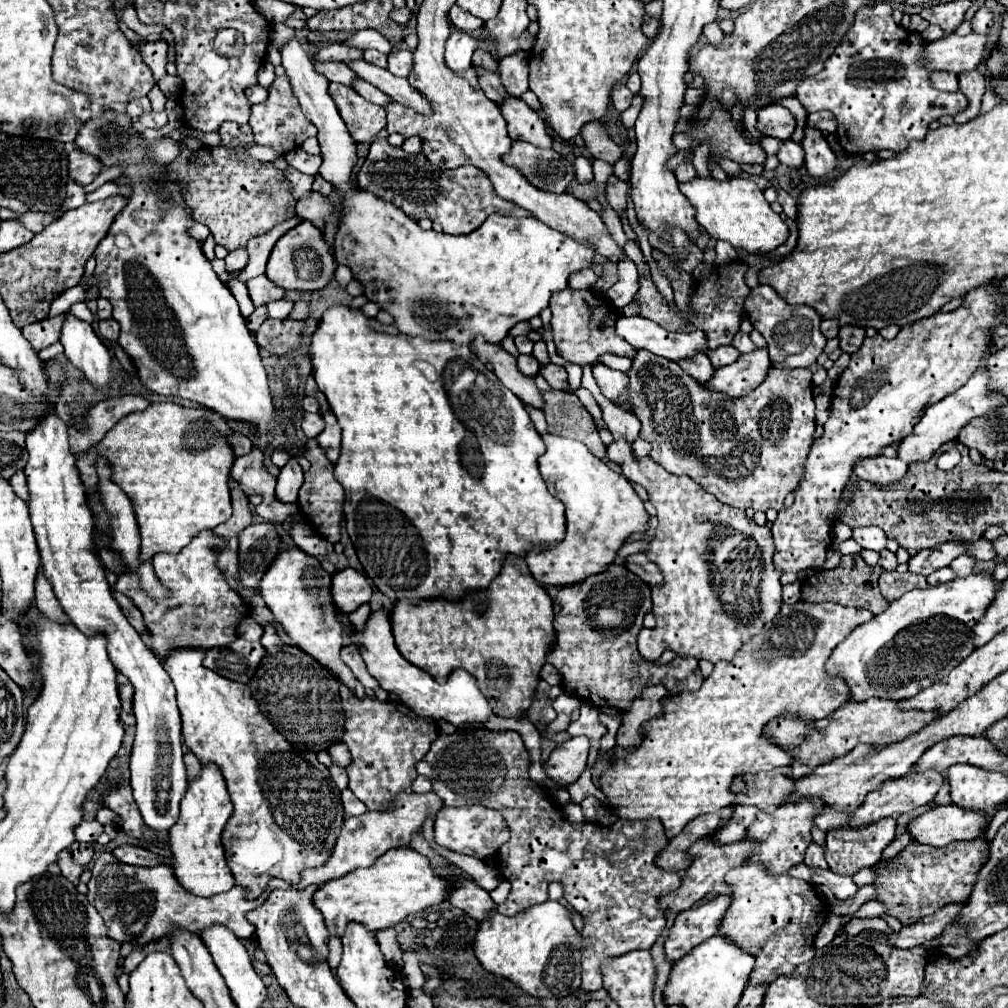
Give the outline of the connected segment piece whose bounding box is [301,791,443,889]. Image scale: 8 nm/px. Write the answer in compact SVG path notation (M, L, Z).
M429 791L425 795L399 793L395 797L393 805L395 805L393 811L367 811L361 817L345 819L331 859L323 867L303 871L303 875L301 875L301 889L307 887L307 885L313 885L313 883L321 885L321 883L327 883L329 879L343 877L345 873L349 873L349 871L353 871L357 867L373 865L377 861L377 857L381 857L391 847L407 847L409 841L411 841L411 835L421 831L427 813L429 811L437 813L443 807L443 803L439 803L439 799L437 799L437 795L433 791Z

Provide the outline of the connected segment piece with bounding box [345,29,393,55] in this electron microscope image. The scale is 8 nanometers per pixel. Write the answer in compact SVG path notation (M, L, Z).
M365 29L365 31L357 31L351 39L347 39L345 41L349 47L359 47L359 49L377 49L377 51L381 51L381 53L391 53L393 51L393 47L391 47L391 43L389 43L389 39L385 37L385 35L381 35L381 33L377 33L377 31L373 31L373 29Z

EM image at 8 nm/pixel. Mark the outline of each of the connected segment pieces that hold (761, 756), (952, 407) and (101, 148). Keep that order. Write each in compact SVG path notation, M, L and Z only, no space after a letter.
M783 603L775 619L769 621L759 635L743 643L731 661L715 663L711 675L703 681L699 691L667 697L663 701L663 713L643 723L643 741L623 759L615 759L599 779L599 787L605 793L609 807L613 807L621 819L629 821L659 819L665 835L673 839L683 831L687 821L703 813L717 813L733 803L733 795L729 793L733 777L747 773L755 775L759 771L789 765L791 757L761 735L763 727L783 713L817 721L831 715L849 699L845 683L839 677L831 679L825 673L825 663L837 643L871 617L873 613L867 609L843 607L837 603Z
M979 367L961 389L957 389L953 395L945 397L943 401L931 405L931 407L925 411L925 415L921 417L921 421L915 425L913 433L907 435L907 437L897 445L897 457L903 459L905 463L929 461L929 459L933 457L933 453L935 453L943 443L955 441L957 435L959 435L959 429L965 427L971 419L985 415L987 411L991 411L991 409L997 407L997 405L1007 405L1007 401L1005 401L999 393L991 393L991 391L987 389L987 383L989 383L987 369L985 369L985 367Z
M93 109L93 115L75 139L75 147L87 155L95 155L103 169L109 169L115 163L125 165L121 177L129 179L127 185L131 187L131 195L127 197L127 205L115 217L107 237L95 251L95 281L99 281L99 297L109 299L113 305L113 319L121 325L119 345L133 359L141 383L159 395L179 395L181 399L195 401L227 419L251 423L259 433L267 433L275 411L257 343L247 329L245 317L229 287L213 271L199 241L187 233L193 227L193 217L179 193L179 185L167 175L167 167L153 159L149 143L141 137L133 119L123 111Z

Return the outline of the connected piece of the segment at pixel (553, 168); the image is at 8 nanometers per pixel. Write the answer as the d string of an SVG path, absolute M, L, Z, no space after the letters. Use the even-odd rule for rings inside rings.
M515 141L511 151L501 159L505 165L519 169L519 173L541 191L551 191L557 195L565 193L575 179L575 169L563 155L525 141Z

